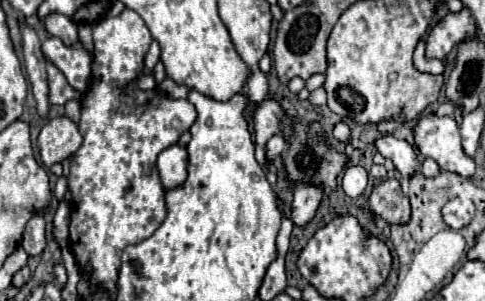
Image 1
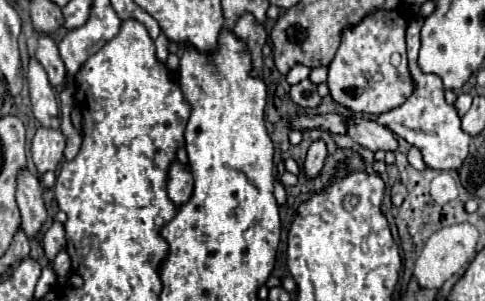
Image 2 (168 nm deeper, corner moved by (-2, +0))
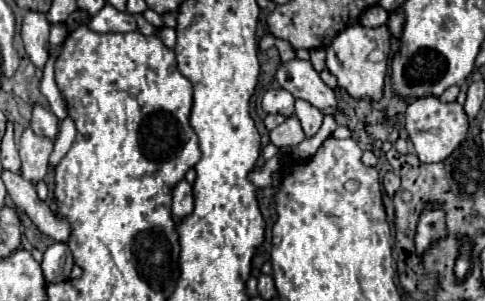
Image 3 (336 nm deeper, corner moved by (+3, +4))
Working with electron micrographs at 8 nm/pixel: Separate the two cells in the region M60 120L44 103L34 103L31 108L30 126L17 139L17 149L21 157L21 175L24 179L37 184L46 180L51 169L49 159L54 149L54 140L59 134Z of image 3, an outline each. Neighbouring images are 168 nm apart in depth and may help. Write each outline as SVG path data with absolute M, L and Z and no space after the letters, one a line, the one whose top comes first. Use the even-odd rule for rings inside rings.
M38 102L34 103L31 108L31 122L30 127L38 135L48 137L56 140L59 134L60 120L52 113L50 108L47 108L44 103L41 105Z
M30 126L17 139L17 149L21 157L21 175L24 179L37 184L46 180L51 169L49 159L54 149L54 140L34 133Z

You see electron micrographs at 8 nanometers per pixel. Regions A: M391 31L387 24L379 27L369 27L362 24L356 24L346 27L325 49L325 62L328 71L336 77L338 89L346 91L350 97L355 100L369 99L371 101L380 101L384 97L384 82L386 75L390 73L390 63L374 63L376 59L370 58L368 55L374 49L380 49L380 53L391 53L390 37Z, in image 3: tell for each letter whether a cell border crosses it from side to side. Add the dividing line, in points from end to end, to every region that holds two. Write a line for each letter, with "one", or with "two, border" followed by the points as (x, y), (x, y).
A: one

